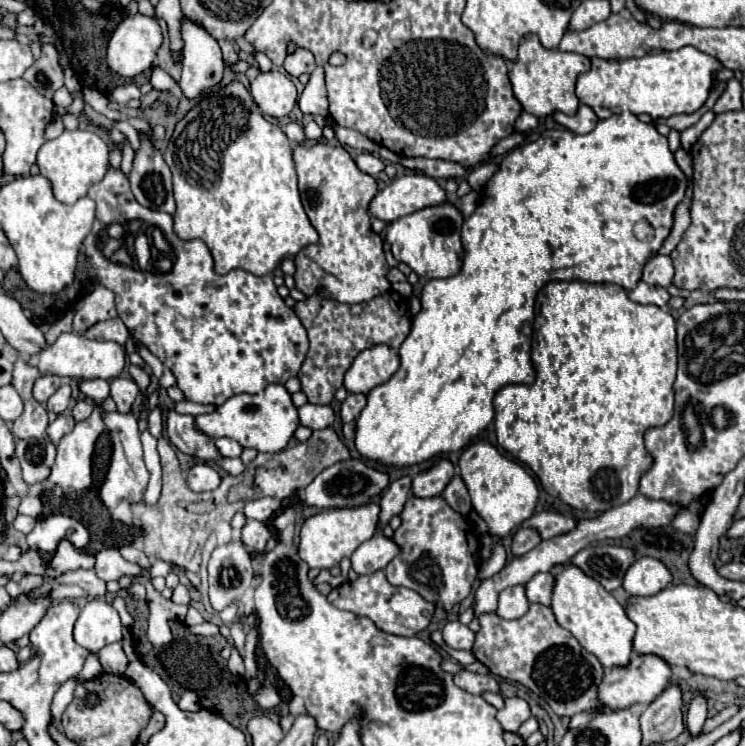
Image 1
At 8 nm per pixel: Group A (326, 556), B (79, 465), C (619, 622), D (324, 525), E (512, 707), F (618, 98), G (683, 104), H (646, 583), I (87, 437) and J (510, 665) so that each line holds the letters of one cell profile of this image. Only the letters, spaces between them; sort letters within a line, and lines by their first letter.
A D
B I
C
E
F G
H
J

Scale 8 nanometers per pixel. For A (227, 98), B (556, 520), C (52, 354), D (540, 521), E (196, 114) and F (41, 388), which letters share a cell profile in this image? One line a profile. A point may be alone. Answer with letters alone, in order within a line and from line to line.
A E
B D
C
F

